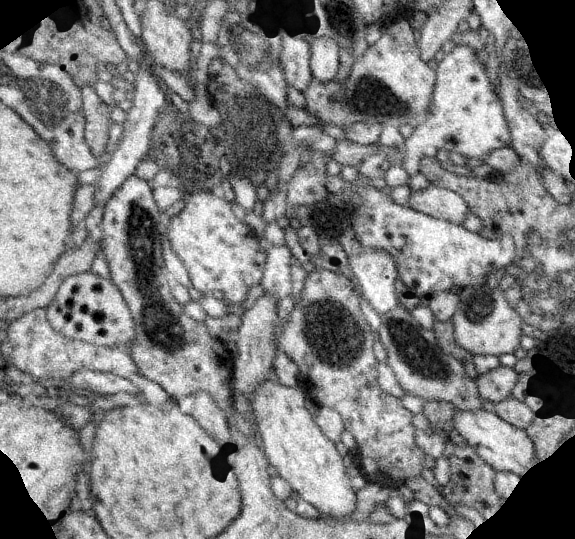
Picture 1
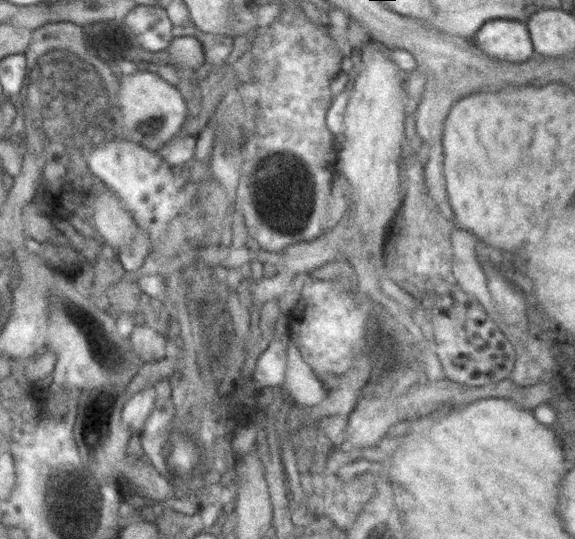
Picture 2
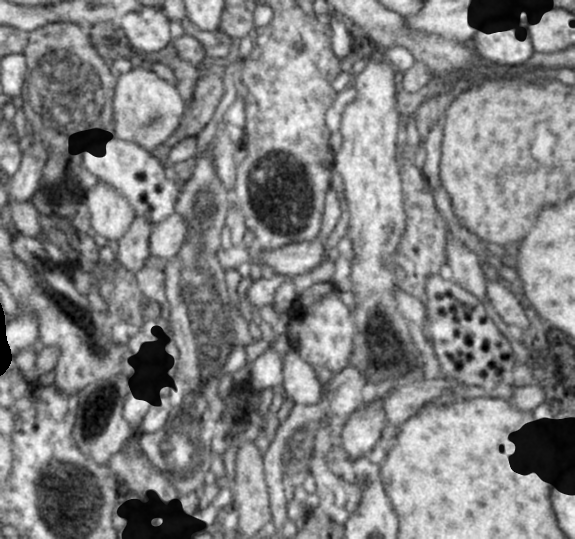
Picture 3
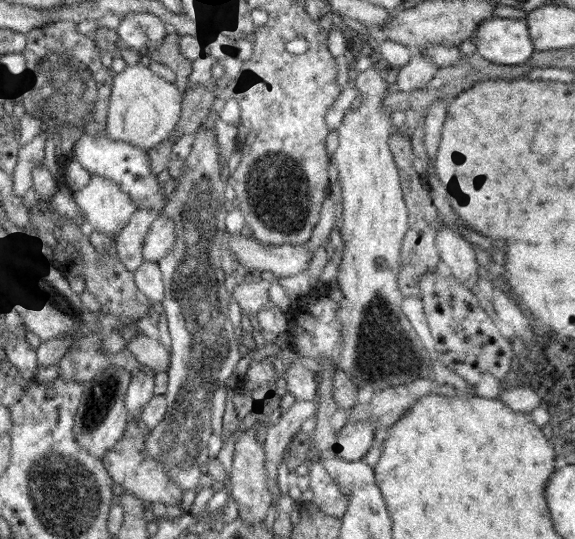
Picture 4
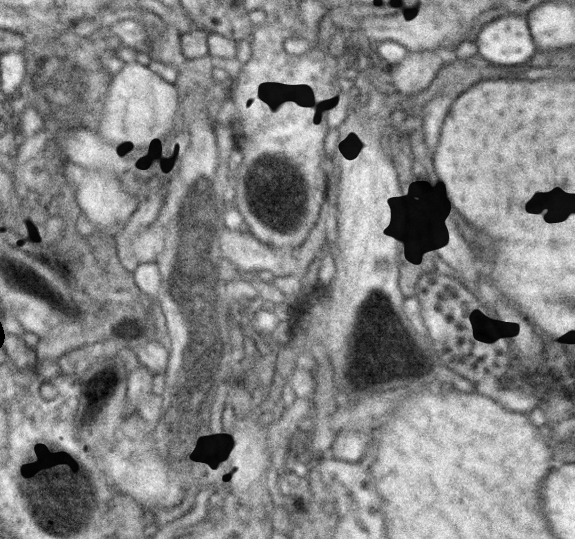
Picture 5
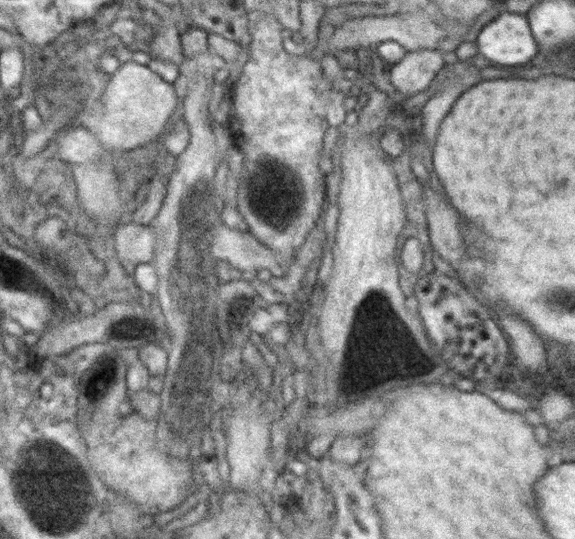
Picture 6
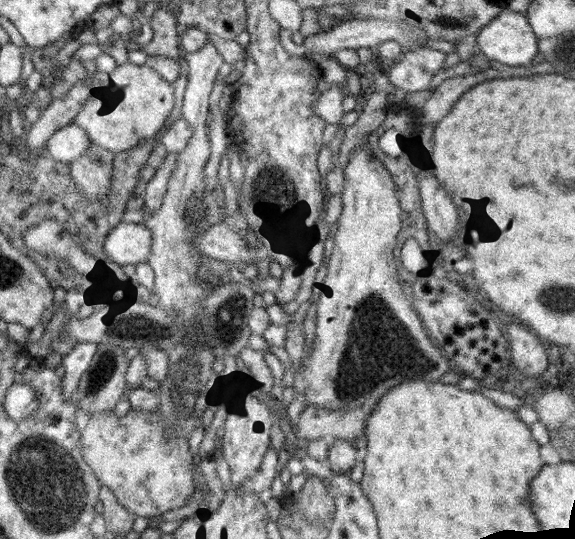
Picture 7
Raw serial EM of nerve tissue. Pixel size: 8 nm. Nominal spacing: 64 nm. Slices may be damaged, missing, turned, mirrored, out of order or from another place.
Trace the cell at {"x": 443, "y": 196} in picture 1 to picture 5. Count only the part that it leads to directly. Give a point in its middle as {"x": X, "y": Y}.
{"x": 103, "y": 198}

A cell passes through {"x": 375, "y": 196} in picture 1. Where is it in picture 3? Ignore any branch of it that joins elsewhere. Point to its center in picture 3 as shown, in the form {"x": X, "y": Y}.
{"x": 137, "y": 173}

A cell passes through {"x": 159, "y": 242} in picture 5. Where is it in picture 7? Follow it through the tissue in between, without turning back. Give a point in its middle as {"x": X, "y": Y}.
{"x": 129, "y": 245}

